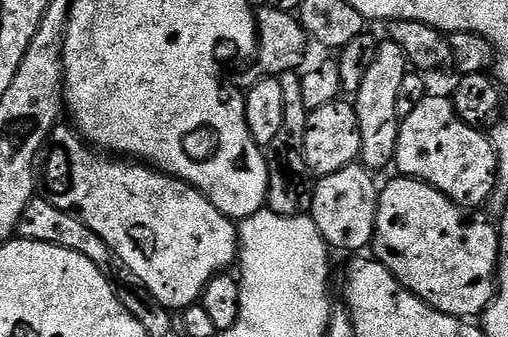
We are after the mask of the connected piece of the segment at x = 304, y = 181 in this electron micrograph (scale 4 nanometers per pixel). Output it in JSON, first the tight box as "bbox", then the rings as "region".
{"bbox":[265,71,315,216],"region":[[[296,71],[284,72],[279,77],[283,86],[283,126],[275,142],[267,146],[265,161],[269,167],[268,211],[280,216],[303,216],[312,210],[315,177],[309,171],[303,154],[303,138],[307,134],[307,118],[311,109],[303,106],[303,86]]]}

